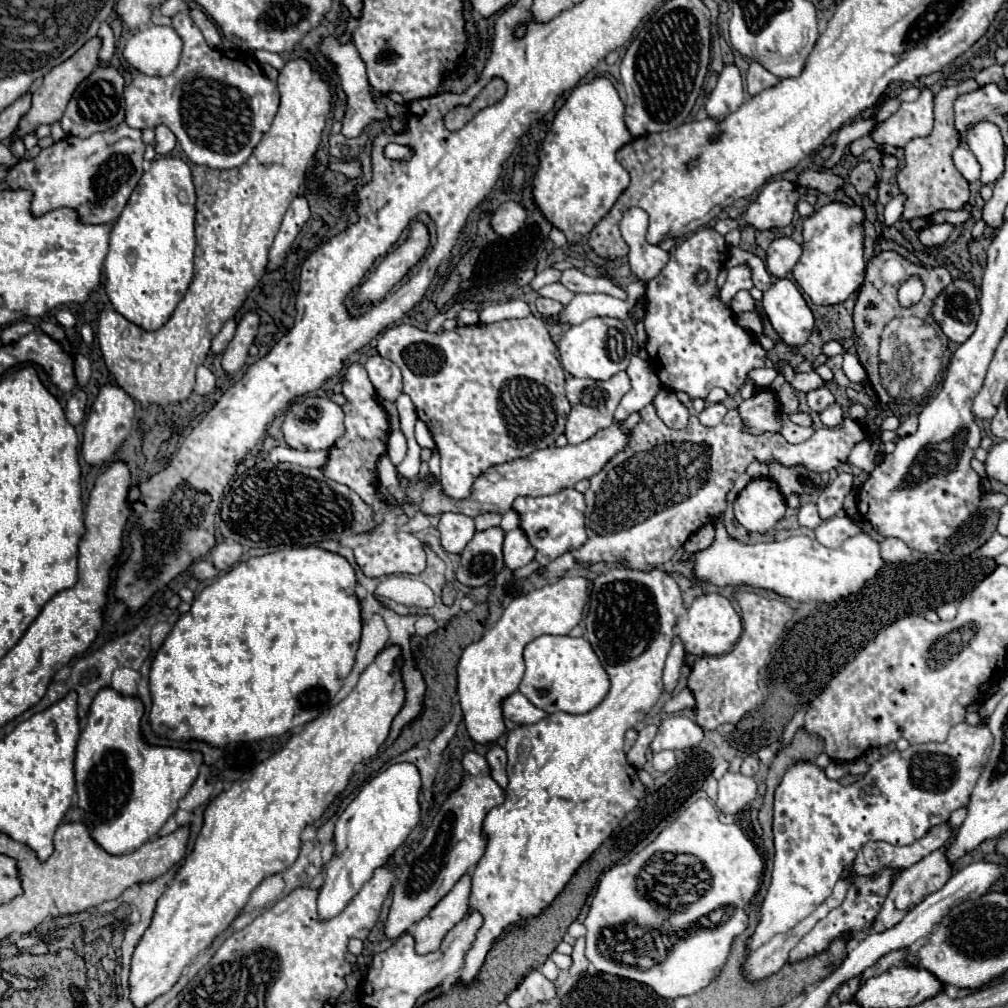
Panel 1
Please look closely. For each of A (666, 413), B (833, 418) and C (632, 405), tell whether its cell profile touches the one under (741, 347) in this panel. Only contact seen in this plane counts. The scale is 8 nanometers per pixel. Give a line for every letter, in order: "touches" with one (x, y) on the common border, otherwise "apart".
A: touches (669, 388)
B: apart
C: touches (655, 373)

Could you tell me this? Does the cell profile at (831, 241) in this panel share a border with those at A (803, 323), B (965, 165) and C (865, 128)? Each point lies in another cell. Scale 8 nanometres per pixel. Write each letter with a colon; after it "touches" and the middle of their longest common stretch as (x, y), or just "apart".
A: touches (796, 284)
B: apart
C: apart

